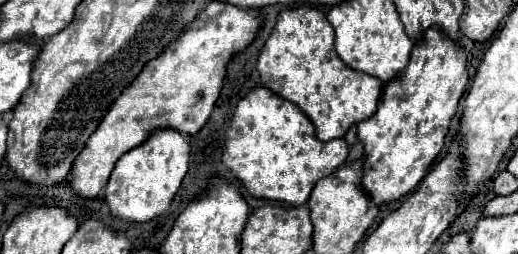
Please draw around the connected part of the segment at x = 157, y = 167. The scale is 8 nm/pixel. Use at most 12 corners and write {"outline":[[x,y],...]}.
{"outline":[[158,128],[122,154],[104,188],[130,222],[164,214],[190,146]]}

